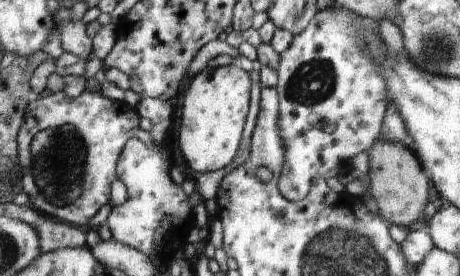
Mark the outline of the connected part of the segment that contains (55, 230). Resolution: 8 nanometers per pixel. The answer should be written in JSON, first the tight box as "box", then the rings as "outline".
{"box":[34,215,87,253],"outline":[[[43,215],[34,226],[40,235],[41,252],[48,253],[67,247],[87,246],[87,232],[82,232],[76,226],[70,226],[59,219]]]}

